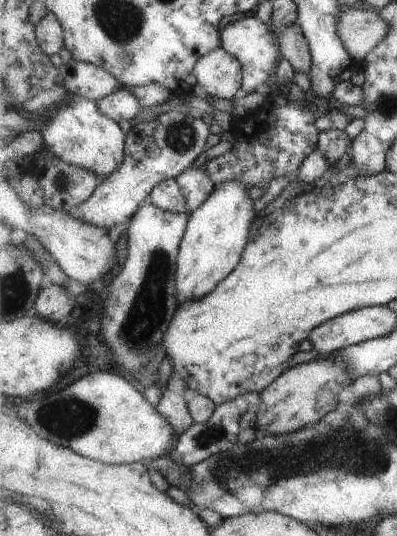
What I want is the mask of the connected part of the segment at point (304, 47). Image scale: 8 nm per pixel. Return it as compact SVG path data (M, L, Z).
M296 22L291 27L283 29L277 36L282 56L286 57L298 72L308 75L313 65L313 56L309 40L300 23Z

